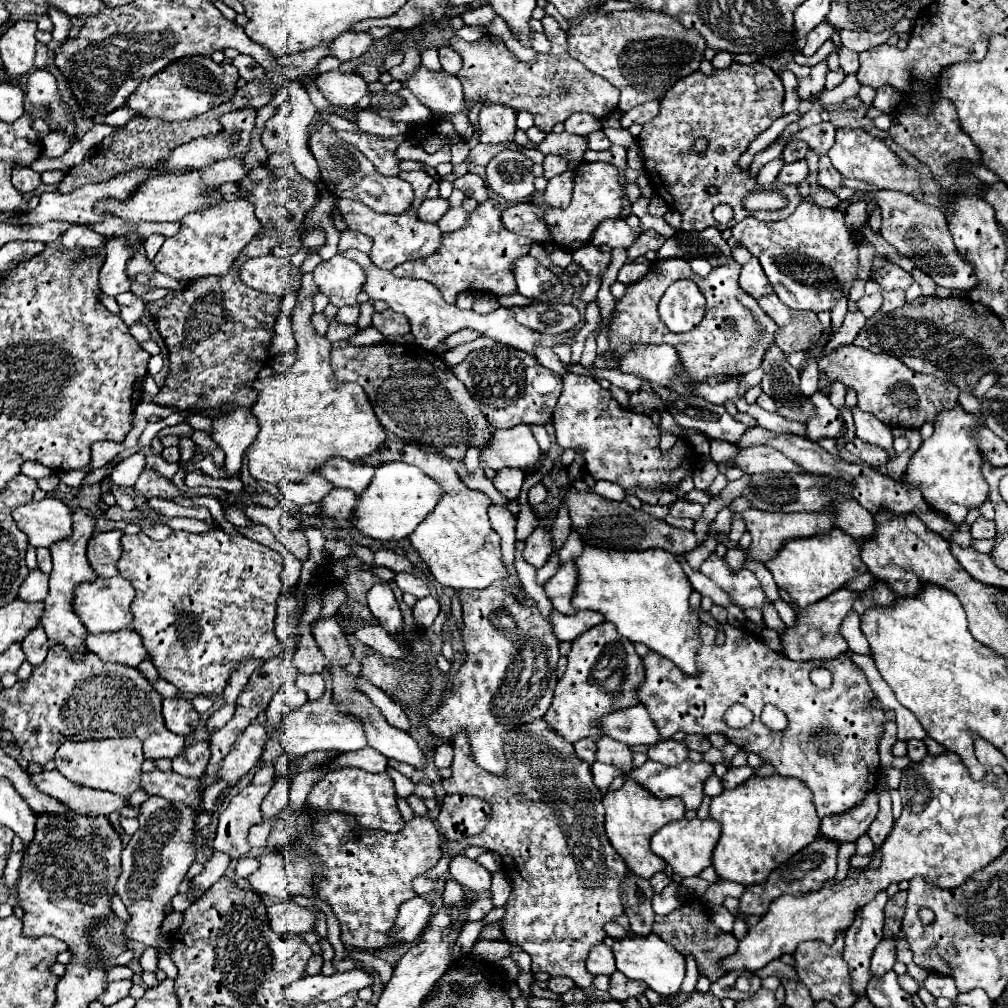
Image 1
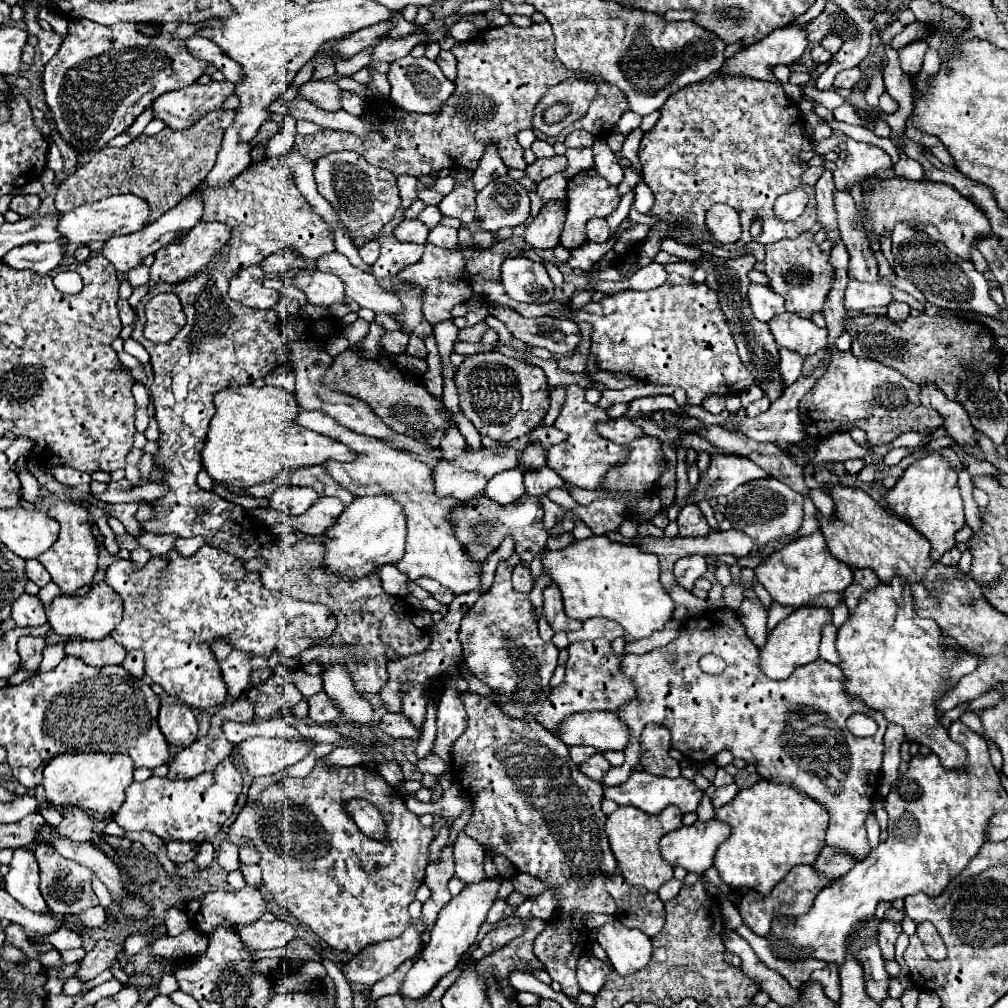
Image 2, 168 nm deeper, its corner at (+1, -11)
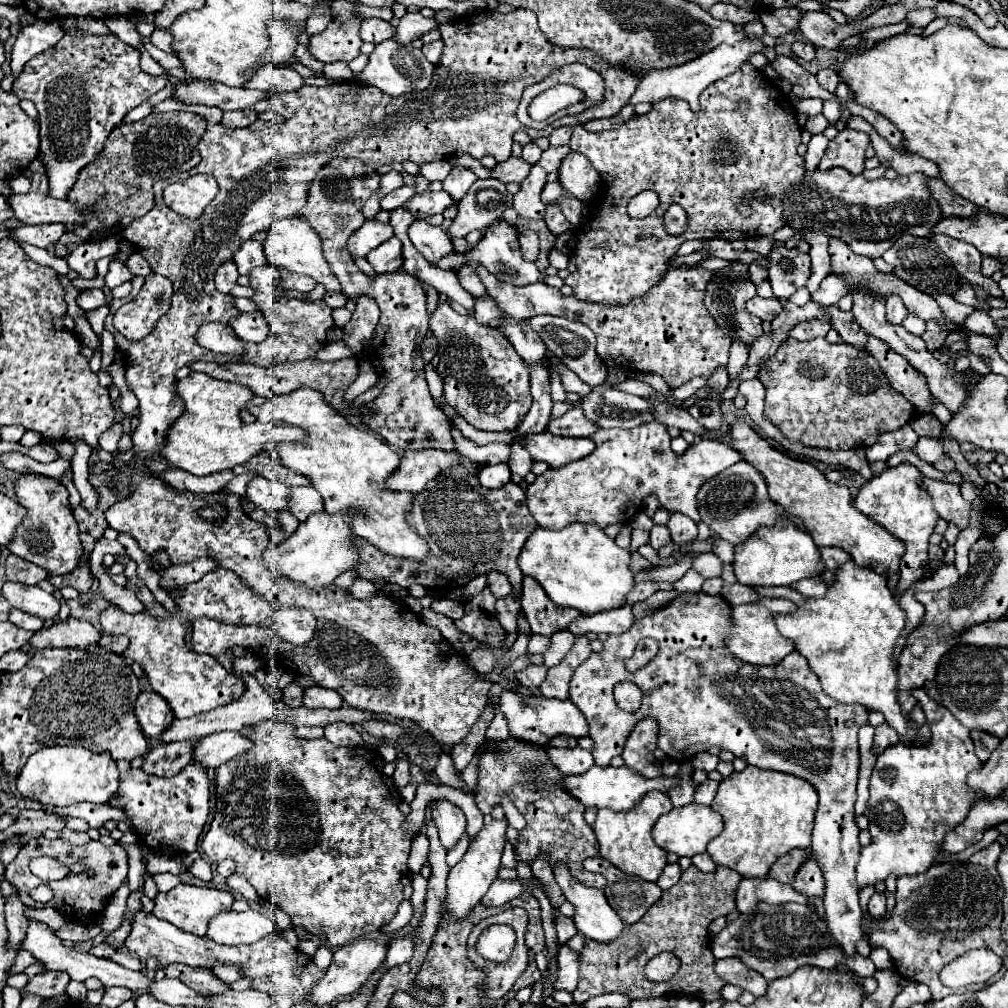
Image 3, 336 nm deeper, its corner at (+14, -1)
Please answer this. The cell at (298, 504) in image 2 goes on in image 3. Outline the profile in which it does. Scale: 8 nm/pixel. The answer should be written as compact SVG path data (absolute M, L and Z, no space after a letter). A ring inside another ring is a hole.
M262 475L254 477L248 483L246 489L246 497L260 509L268 511L268 513L278 513L282 509L286 509L286 501L288 501L288 493L290 487L282 485L278 481L270 481Z

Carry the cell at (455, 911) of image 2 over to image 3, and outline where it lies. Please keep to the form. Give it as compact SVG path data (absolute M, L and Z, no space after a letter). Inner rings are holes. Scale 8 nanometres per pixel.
M492 821L492 823L484 825L482 831L470 843L464 857L450 869L446 907L448 907L448 913L452 917L458 917L458 919L466 917L472 911L472 907L484 897L490 883L498 877L500 857L502 857L502 849L504 849L504 843L506 843L506 827L508 827L506 821Z

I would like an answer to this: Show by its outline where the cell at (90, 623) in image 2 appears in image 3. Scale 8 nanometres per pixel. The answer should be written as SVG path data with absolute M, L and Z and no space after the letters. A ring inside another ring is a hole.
M6 581L2 587L2 595L10 607L32 613L40 619L54 619L60 611L60 603L40 587L30 587L14 581Z

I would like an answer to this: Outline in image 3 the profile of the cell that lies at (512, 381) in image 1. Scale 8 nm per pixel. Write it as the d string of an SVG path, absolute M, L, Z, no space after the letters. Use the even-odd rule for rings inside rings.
M448 301L444 303L438 303L436 311L430 315L430 331L432 335L438 339L438 349L436 349L436 355L438 355L438 363L434 365L434 369L440 373L442 381L444 381L444 397L446 397L446 403L450 407L454 407L470 425L474 425L476 429L482 429L482 431L512 431L512 429L518 429L518 421L522 421L522 417L526 417L526 413L530 411L530 369L526 369L526 361L522 361L522 357L514 351L514 347L510 345L510 341L502 335L500 329L494 329L494 327L488 327L488 325L480 325L472 315L460 315L456 313Z

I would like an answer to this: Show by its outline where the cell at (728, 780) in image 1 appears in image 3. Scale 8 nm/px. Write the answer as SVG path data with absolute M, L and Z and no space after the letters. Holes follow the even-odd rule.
M706 779L704 783L700 783L696 787L696 793L694 793L694 801L696 803L702 803L702 805L710 805L714 795L716 795L716 789L718 789L718 783L712 781L712 779Z

